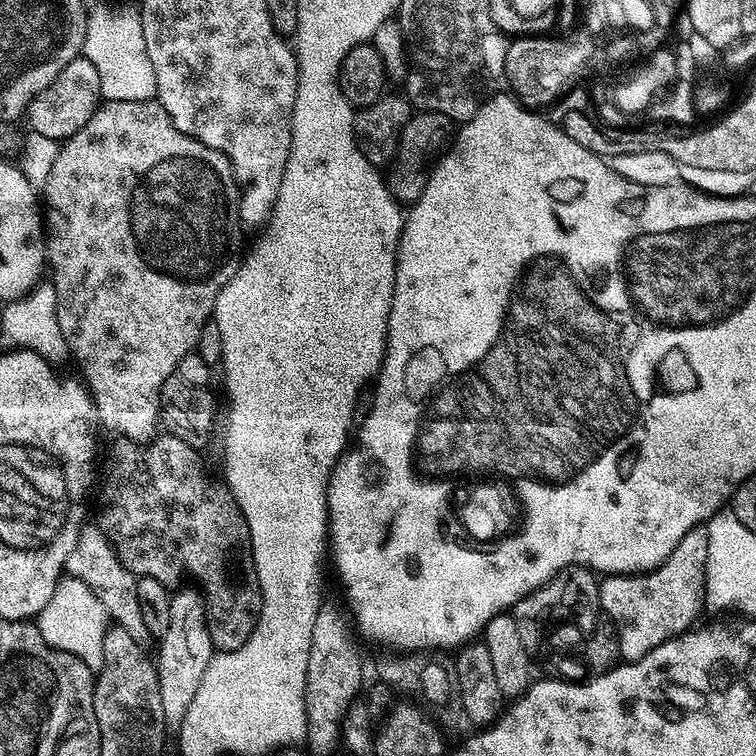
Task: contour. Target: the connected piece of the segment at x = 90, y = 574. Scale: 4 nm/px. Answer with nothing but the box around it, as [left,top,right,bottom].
[64,522,149,644]

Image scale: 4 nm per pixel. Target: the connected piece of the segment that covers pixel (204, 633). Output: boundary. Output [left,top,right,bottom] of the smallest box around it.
[154,591,214,730]

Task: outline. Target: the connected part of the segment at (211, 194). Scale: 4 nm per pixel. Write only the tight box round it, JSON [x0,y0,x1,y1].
[42,98,242,442]

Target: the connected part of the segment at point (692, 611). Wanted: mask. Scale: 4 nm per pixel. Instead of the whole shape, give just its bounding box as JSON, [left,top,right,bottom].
[599,527,710,661]

